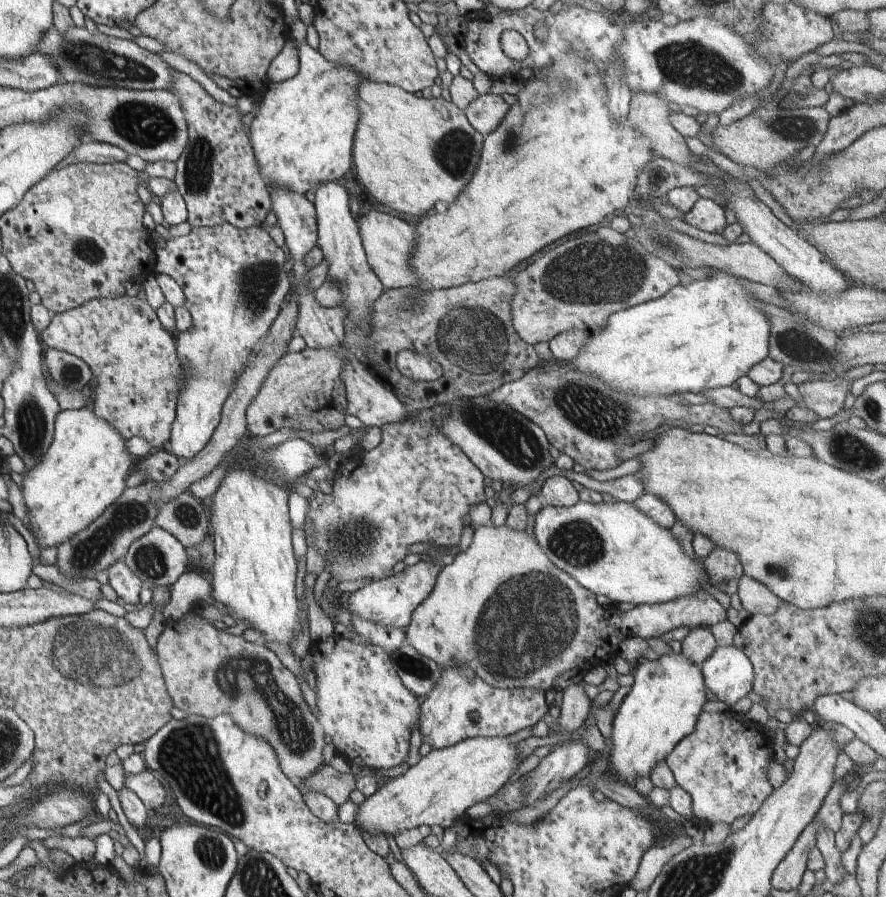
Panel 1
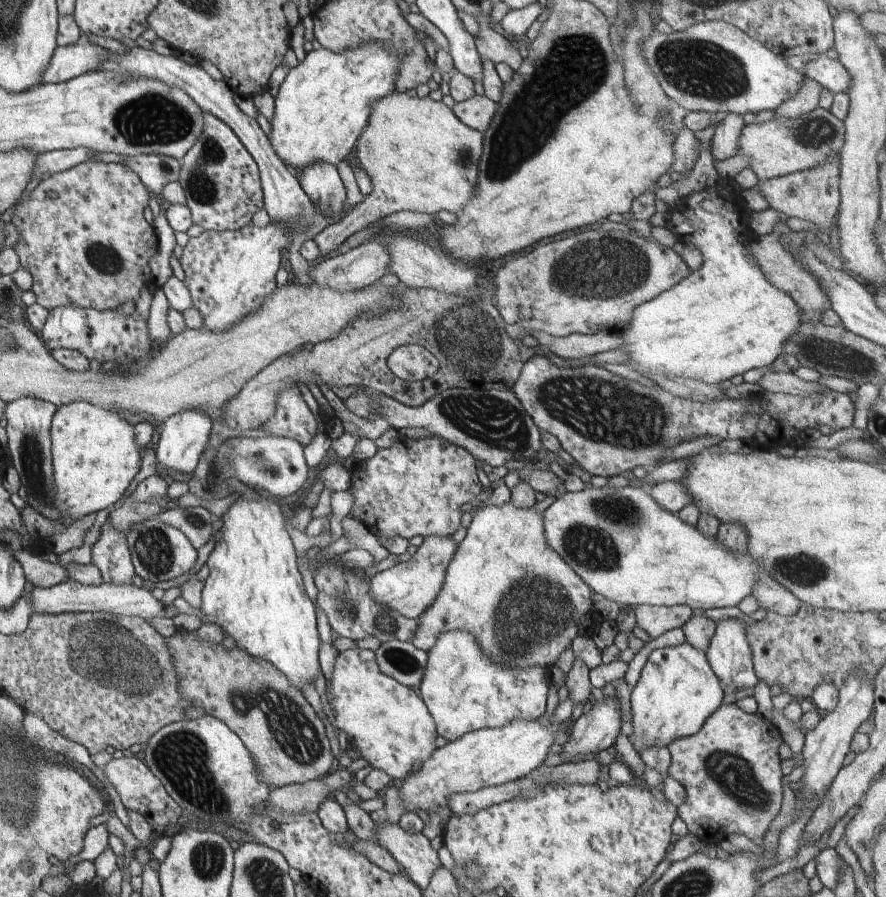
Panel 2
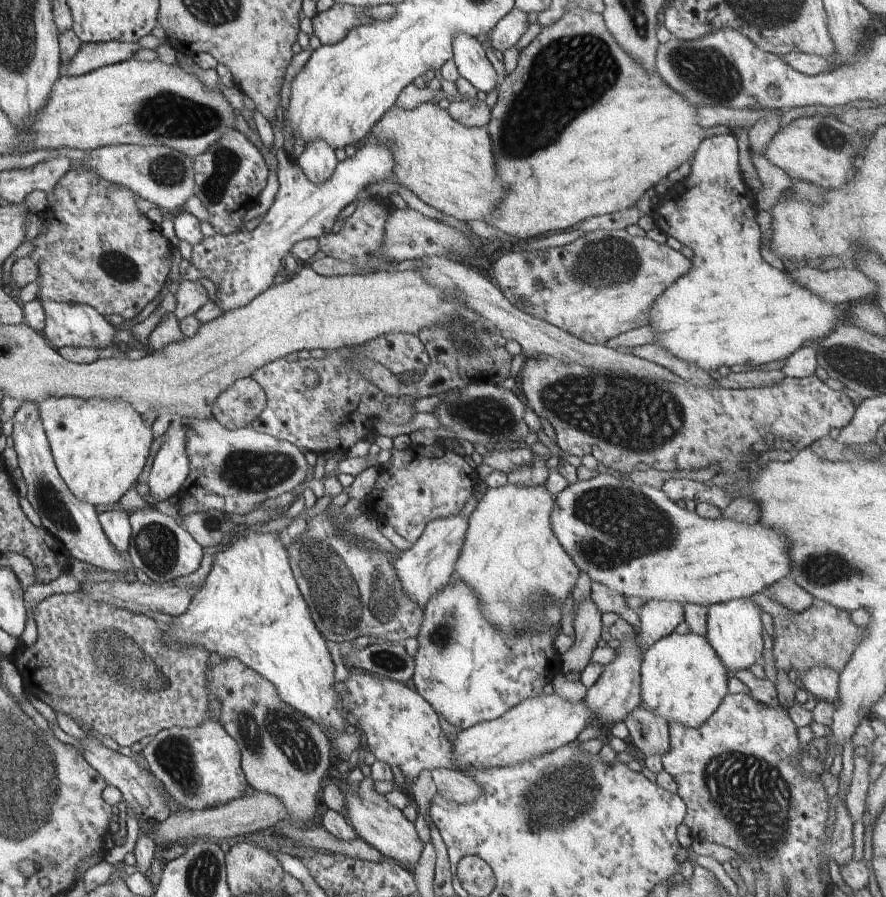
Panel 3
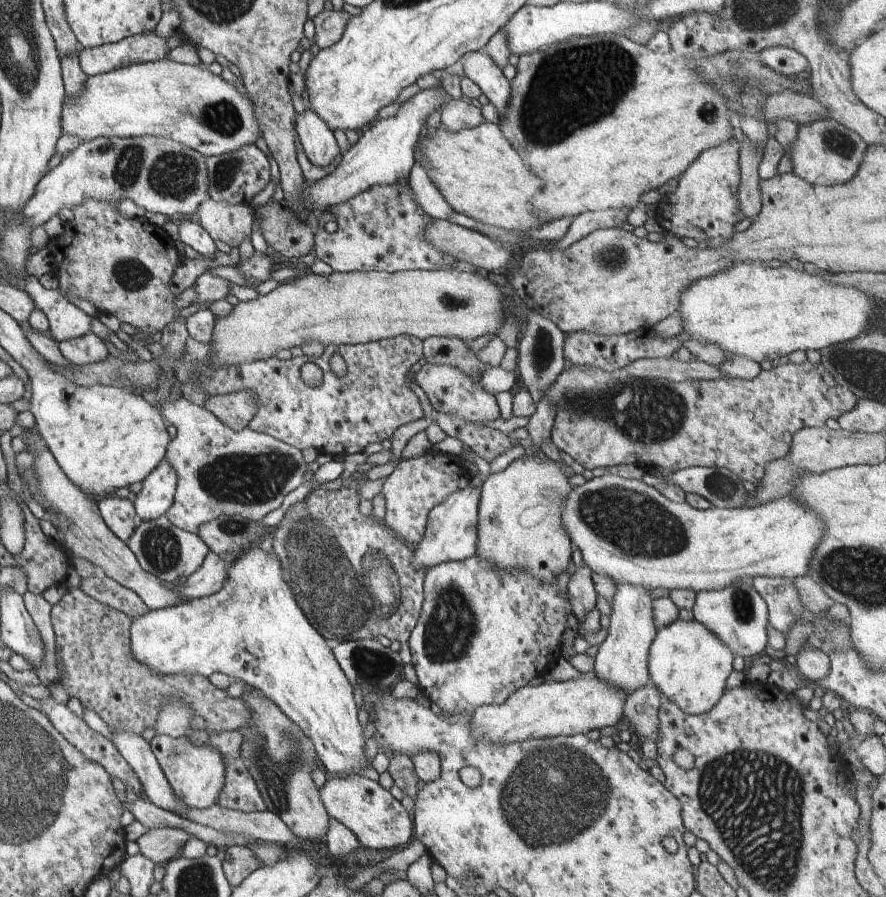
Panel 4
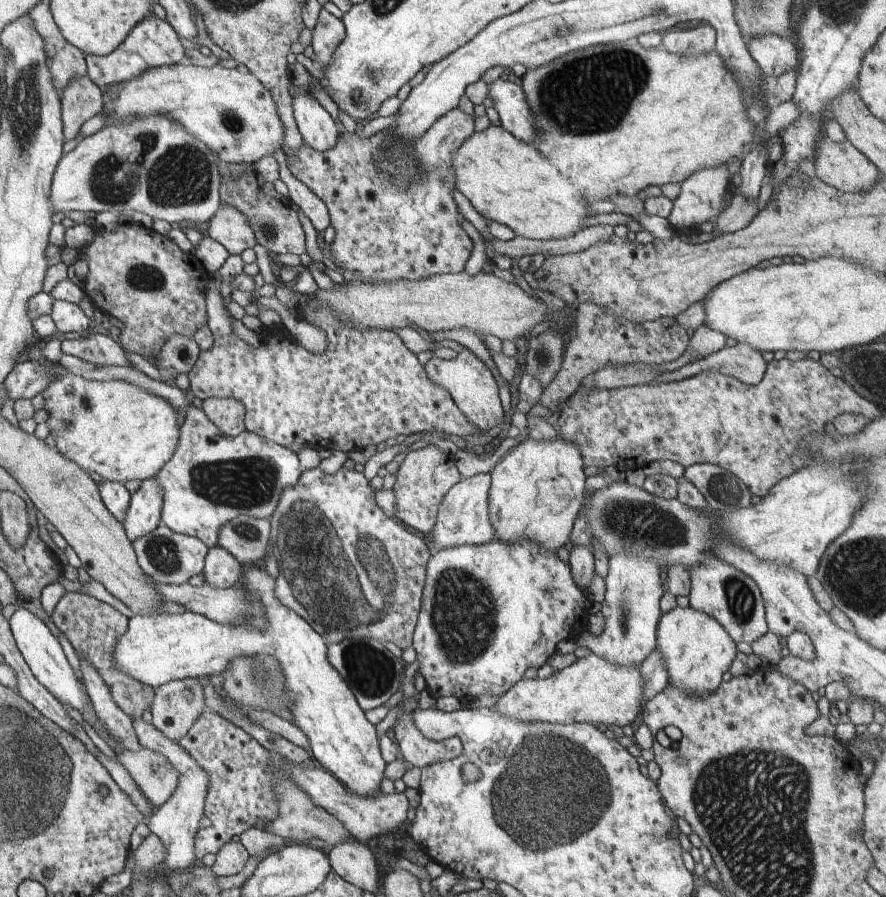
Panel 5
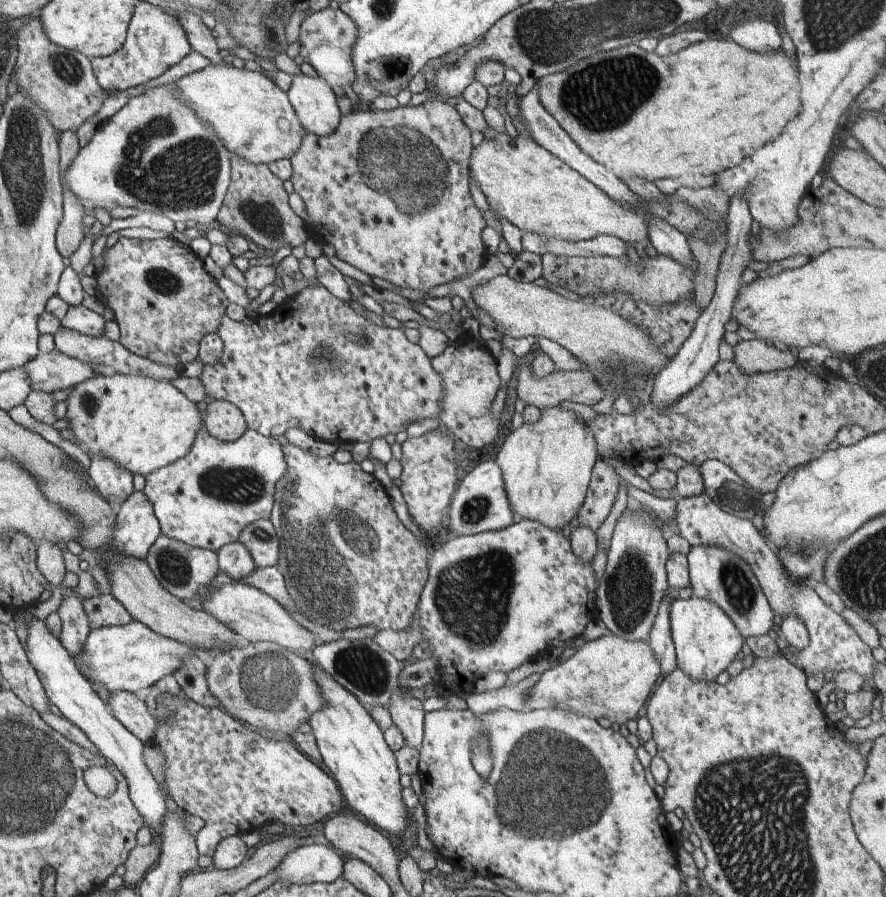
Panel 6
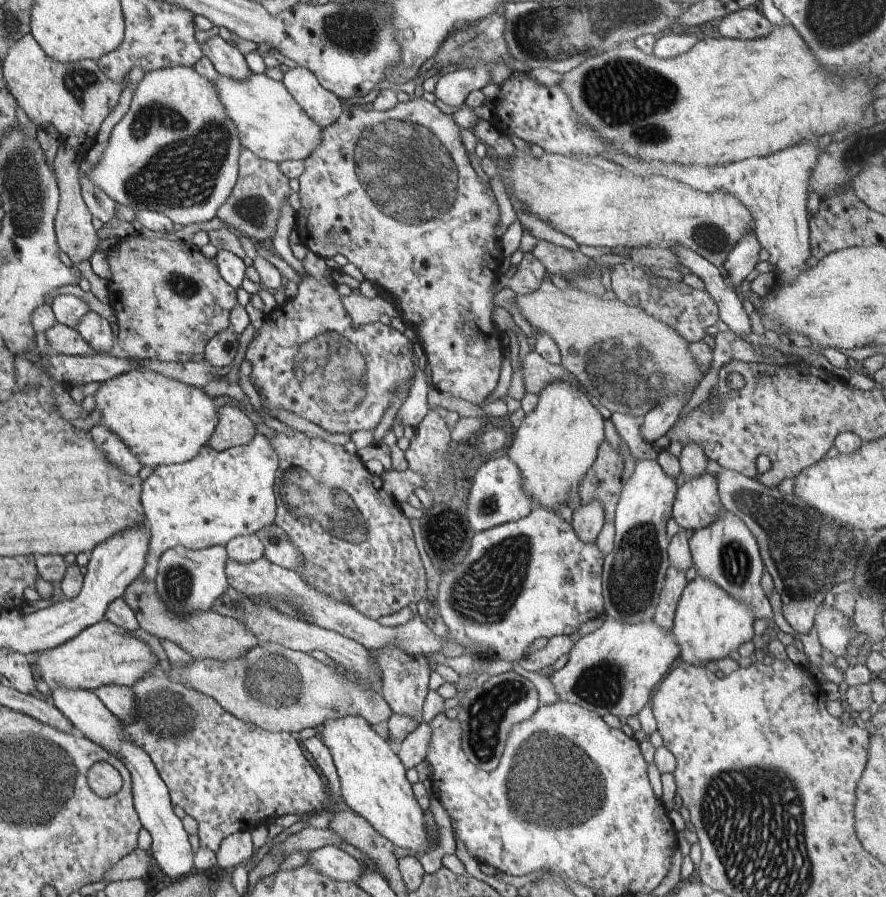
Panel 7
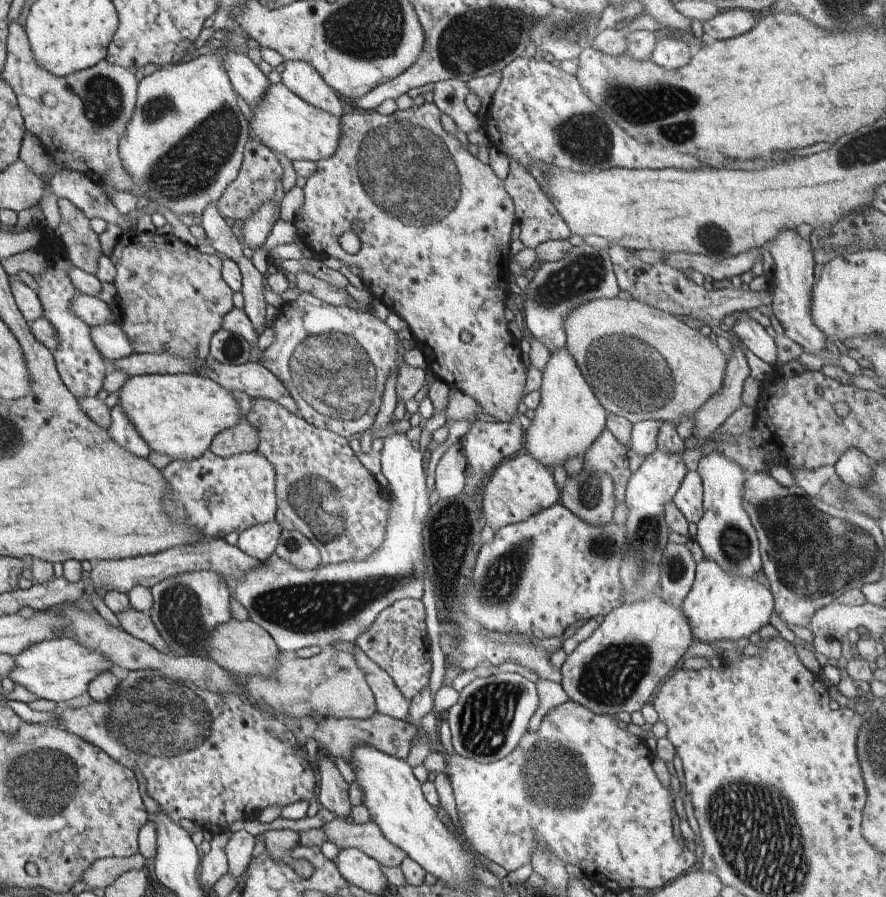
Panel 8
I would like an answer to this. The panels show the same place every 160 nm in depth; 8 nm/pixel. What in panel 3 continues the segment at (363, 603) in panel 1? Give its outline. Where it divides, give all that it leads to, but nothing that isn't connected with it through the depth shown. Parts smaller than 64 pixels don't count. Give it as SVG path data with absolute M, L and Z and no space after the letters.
M458 514L429 522L412 548L406 550L400 558L392 560L393 570L402 591L419 608L424 610L429 601L442 593L452 582L454 568L464 545L468 521L468 518L462 518Z

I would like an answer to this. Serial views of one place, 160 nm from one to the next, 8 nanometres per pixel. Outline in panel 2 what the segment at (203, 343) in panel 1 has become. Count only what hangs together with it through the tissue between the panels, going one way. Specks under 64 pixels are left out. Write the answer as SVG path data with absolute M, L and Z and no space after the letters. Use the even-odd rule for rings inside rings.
M270 222L264 228L254 227L252 224L234 231L204 231L198 238L190 238L184 253L180 258L184 270L184 284L190 290L193 308L196 308L204 318L204 330L224 332L230 330L236 322L254 314L266 296L270 296L277 288L276 274L280 268L281 252L292 242L292 228L286 224ZM186 410L178 412L174 416L164 421L160 428L160 440L154 446L156 452L156 462L164 470L163 477L167 477L171 471L183 474L192 474L198 466L200 456L207 448L209 437L213 431L213 420L203 410Z

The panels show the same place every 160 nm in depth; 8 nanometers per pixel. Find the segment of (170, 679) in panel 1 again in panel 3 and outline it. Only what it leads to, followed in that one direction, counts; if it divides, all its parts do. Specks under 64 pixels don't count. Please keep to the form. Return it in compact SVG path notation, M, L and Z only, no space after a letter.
M235 657L210 665L205 680L210 696L220 701L218 721L240 746L241 768L250 788L277 796L293 824L312 819L318 809L316 794L332 762L327 734L308 716L283 703L274 684Z

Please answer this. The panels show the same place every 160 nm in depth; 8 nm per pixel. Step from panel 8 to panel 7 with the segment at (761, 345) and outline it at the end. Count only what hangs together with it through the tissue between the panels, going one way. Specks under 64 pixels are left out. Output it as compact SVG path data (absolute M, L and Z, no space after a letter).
M672 246L669 250L672 250L678 256L678 260L692 274L696 274L704 281L705 290L718 306L720 319L730 328L730 331L738 334L738 336L739 334L749 335L754 333L742 300L740 300L735 290L724 282L717 266L702 258L702 256L698 256L696 252L692 252L690 248Z

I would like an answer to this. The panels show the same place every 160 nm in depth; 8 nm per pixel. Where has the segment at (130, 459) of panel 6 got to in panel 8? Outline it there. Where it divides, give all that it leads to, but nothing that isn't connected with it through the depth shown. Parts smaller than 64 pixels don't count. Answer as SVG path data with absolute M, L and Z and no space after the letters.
M197 373L150 374L129 377L120 386L118 404L133 421L134 428L142 434L142 440L148 442L150 449L160 452L160 454L166 454L172 461L190 461L200 458L209 451L213 440L222 431L240 424L245 419L231 392L222 388L217 381Z

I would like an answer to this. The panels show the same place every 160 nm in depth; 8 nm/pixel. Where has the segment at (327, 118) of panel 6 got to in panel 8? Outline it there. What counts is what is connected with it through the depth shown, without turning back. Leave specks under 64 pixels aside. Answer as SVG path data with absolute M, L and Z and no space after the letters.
M288 60L284 63L282 83L290 92L312 106L330 112L332 116L343 116L341 97L322 80L312 64L306 60Z

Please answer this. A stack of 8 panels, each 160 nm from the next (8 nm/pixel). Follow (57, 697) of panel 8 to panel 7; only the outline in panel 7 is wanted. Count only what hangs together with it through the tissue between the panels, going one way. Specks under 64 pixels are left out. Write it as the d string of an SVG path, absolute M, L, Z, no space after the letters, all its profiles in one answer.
M106 618L85 628L80 635L56 648L38 654L36 663L30 666L35 681L42 679L51 692L58 686L68 690L91 690L108 684L120 684L134 688L146 676L160 668L158 656L152 648L132 636L124 627L115 625Z

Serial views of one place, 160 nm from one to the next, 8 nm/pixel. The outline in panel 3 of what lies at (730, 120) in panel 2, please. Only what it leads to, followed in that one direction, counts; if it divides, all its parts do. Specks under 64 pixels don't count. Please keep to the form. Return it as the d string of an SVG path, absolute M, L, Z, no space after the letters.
M729 133L705 138L691 160L690 175L684 182L673 186L651 214L661 232L694 251L694 268L652 303L648 324L655 333L655 342L652 343L663 347L678 360L708 373L720 366L762 366L762 363L789 358L804 342L810 340L814 343L828 336L837 328L840 312L847 308L847 305L825 303L808 288L790 280L788 271L771 266L760 253L761 229L756 222L752 202L746 196L743 180L735 136Z

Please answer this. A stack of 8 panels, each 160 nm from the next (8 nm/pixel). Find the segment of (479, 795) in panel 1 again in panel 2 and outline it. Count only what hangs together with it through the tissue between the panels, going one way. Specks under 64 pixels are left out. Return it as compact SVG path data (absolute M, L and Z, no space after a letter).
M512 720L502 728L482 728L452 740L442 748L437 748L422 764L418 772L410 772L404 778L398 794L409 812L436 810L449 807L450 796L458 792L476 792L486 786L501 786L526 777L544 761L550 748L556 742L558 733L564 730L564 722L541 725L534 720Z

